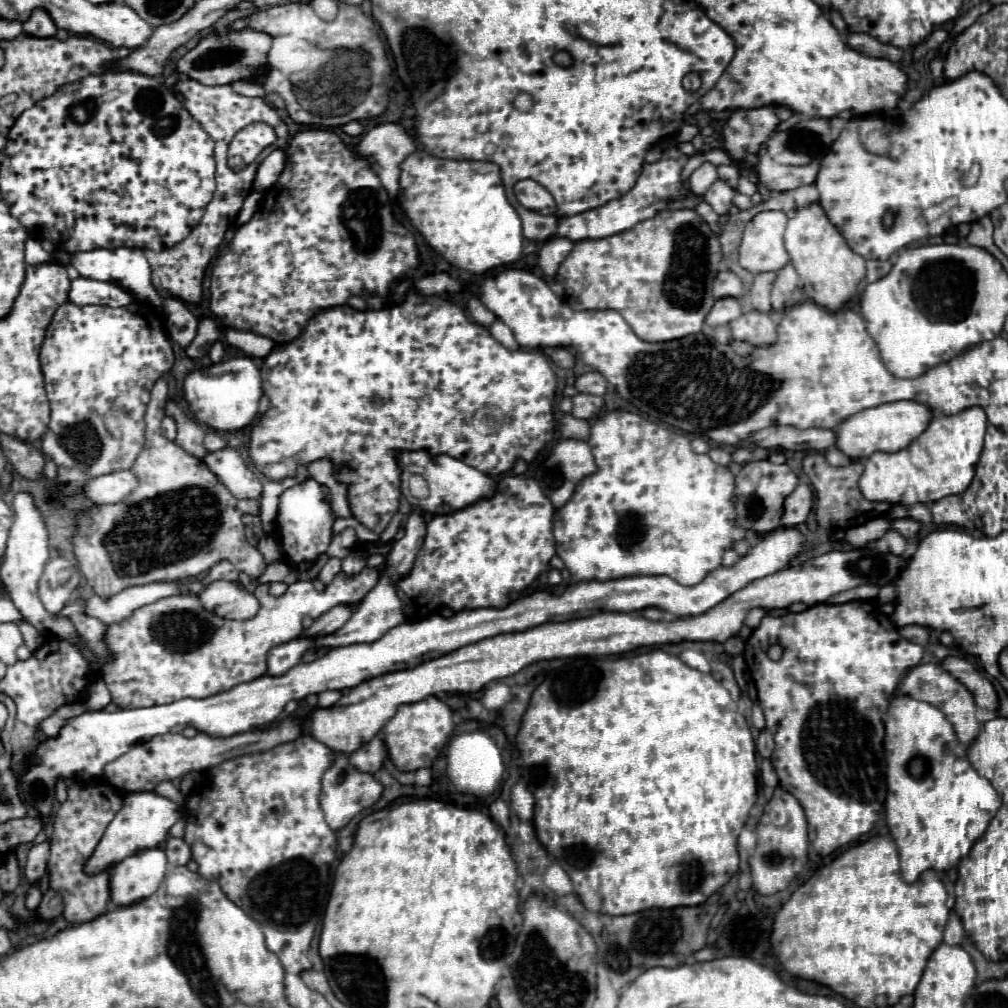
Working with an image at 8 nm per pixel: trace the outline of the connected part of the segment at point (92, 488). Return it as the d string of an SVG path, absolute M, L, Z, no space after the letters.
M121 470L99 478L91 478L81 490L93 504L115 504L123 500L135 486L135 476L129 470Z

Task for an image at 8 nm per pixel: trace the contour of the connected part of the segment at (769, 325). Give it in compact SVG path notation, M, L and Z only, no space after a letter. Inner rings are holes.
M749 310L729 324L735 340L745 340L753 346L767 346L777 340L777 324L767 312Z

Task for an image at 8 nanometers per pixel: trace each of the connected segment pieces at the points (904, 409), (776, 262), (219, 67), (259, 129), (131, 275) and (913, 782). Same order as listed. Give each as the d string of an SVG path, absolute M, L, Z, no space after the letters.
M901 400L875 406L871 410L861 410L859 414L853 414L851 418L843 420L841 426L835 430L837 434L835 448L841 450L851 460L867 460L877 450L897 452L907 448L927 428L929 420L931 420L931 410L913 400Z
M759 212L745 226L741 244L739 244L739 264L753 272L779 270L789 262L789 256L783 246L783 232L787 226L785 212Z
M227 32L227 34L211 34L203 38L191 52L187 52L179 62L177 62L177 72L185 74L191 80L197 80L201 84L217 86L217 84L229 84L233 80L251 80L257 76L263 66L267 52L271 48L271 36L263 32Z
M255 122L255 124L249 124L247 128L239 130L229 144L229 166L233 170L245 168L261 154L261 150L271 146L275 142L275 138L277 136L271 130L271 126L267 126L263 122Z
M115 248L115 250L91 250L91 252L75 252L71 256L71 266L79 272L79 276L89 280L103 280L103 282L119 282L119 286L127 288L131 294L135 294L137 300L147 300L153 306L161 308L161 296L151 284L151 270L149 262L139 248Z
M899 694L889 702L883 722L885 722L883 748L887 758L887 788L889 788L885 818L889 832L899 848L901 876L907 884L913 884L925 870L943 872L957 866L969 854L971 846L987 830L991 816L995 816L1001 806L1001 798L991 786L991 782L979 776L967 762L965 746L961 746L953 726L947 722L945 714L939 708L931 706L929 702L913 700L905 694Z

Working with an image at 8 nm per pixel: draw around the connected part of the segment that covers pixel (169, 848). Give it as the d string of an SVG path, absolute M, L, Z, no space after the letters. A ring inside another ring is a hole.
M167 838L165 852L171 866L185 866L191 860L191 846L183 838Z

